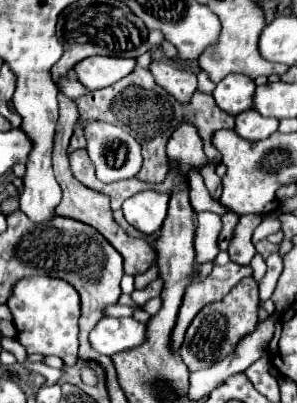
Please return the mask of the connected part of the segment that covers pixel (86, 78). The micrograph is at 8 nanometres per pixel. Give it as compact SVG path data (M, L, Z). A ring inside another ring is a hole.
M89 57L79 61L73 67L73 75L79 83L83 83L89 91L103 89L125 75L129 75L135 67L135 59L119 59L119 57Z

